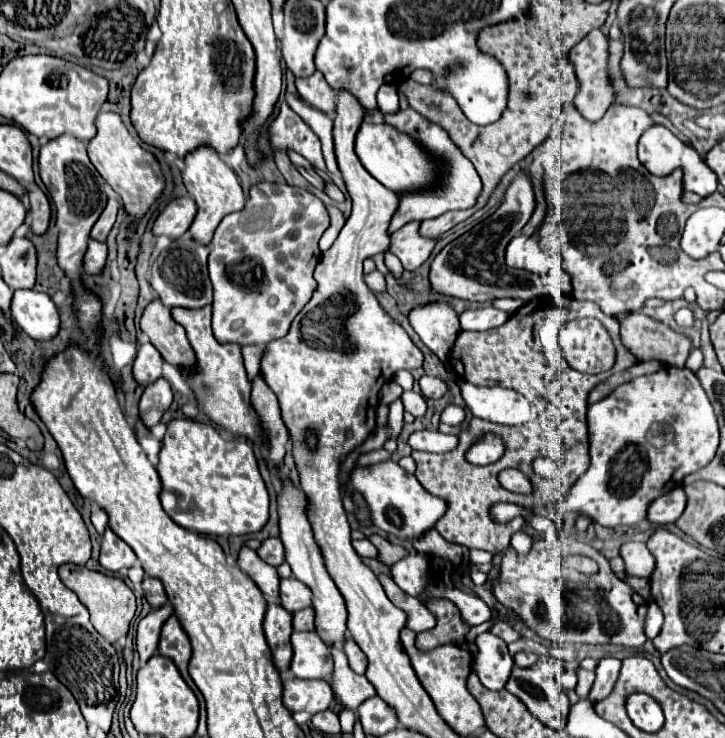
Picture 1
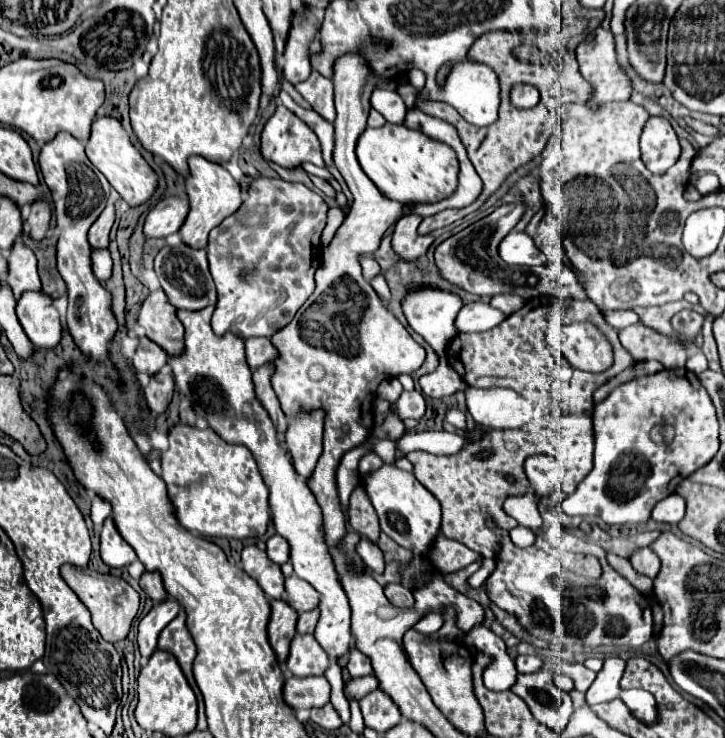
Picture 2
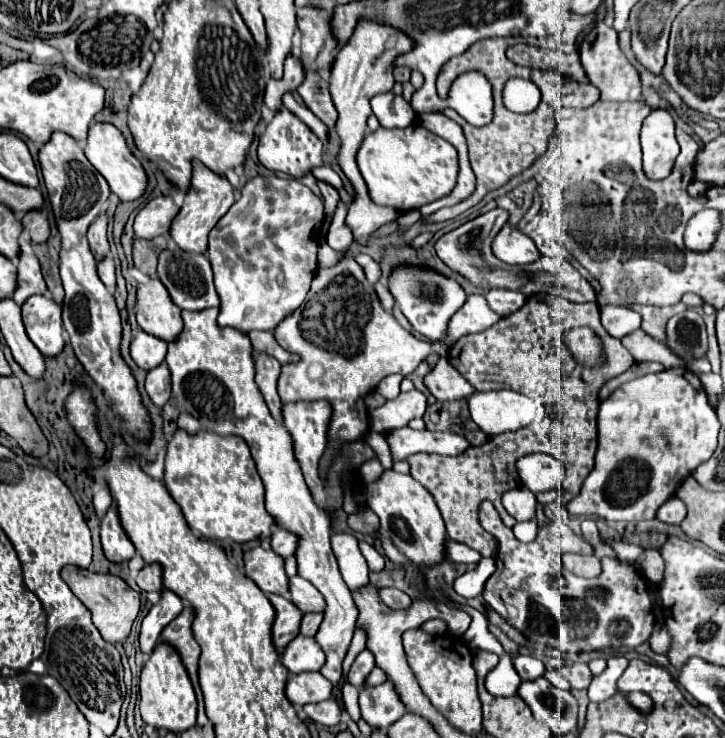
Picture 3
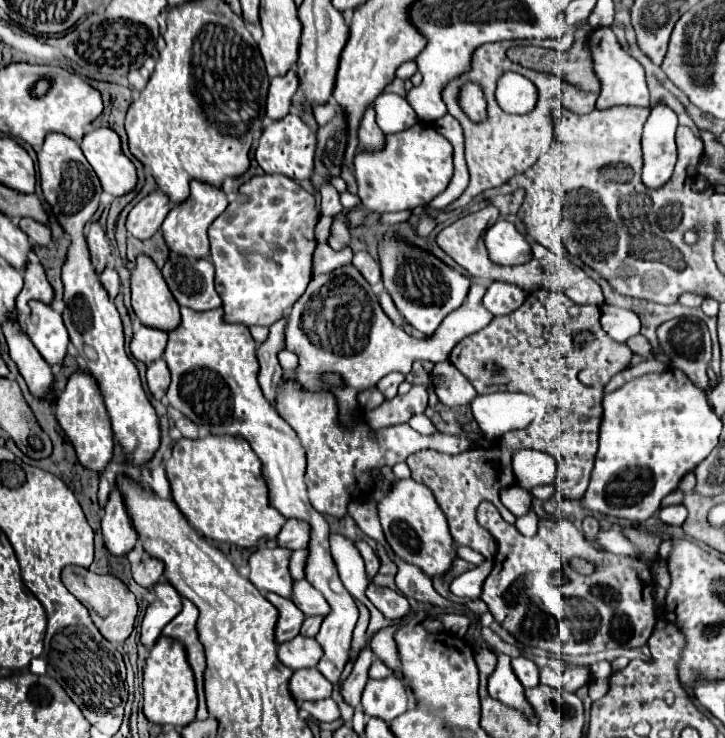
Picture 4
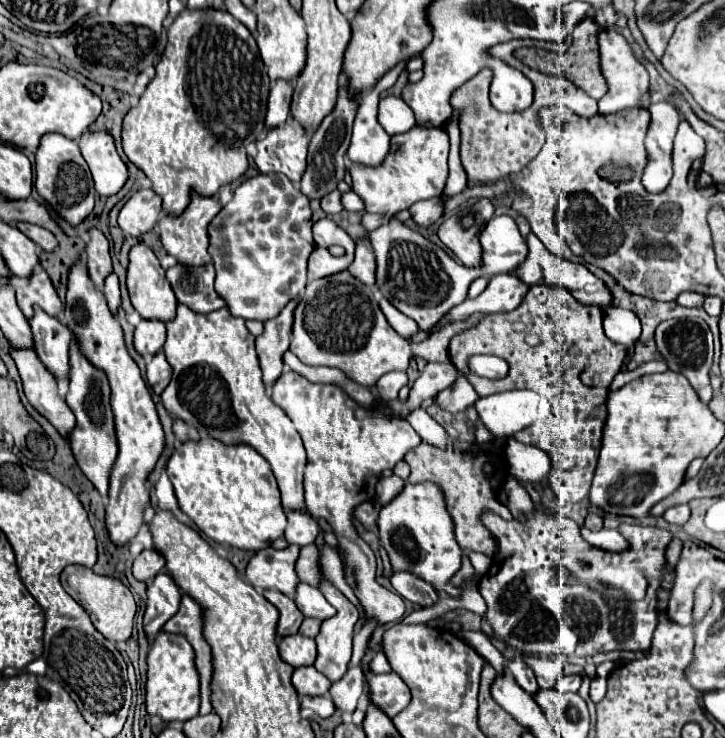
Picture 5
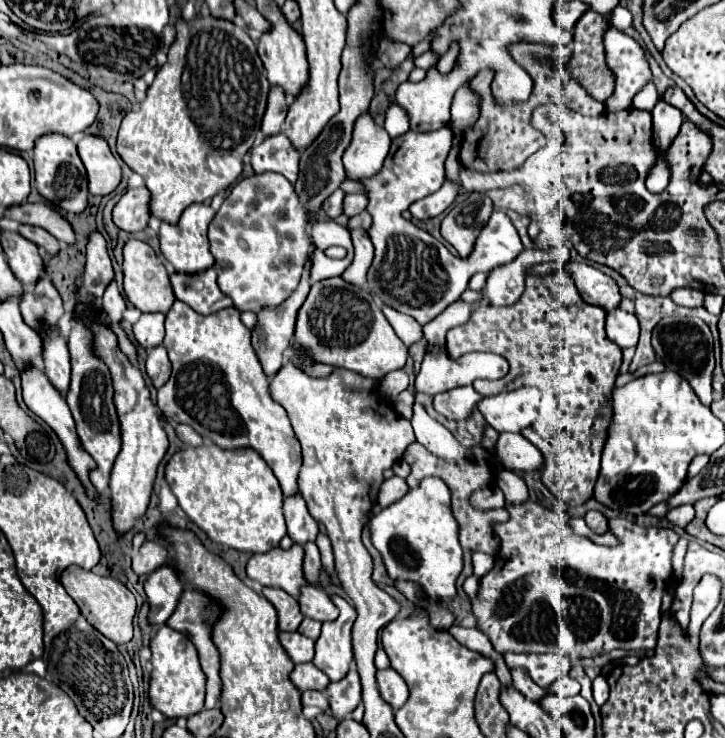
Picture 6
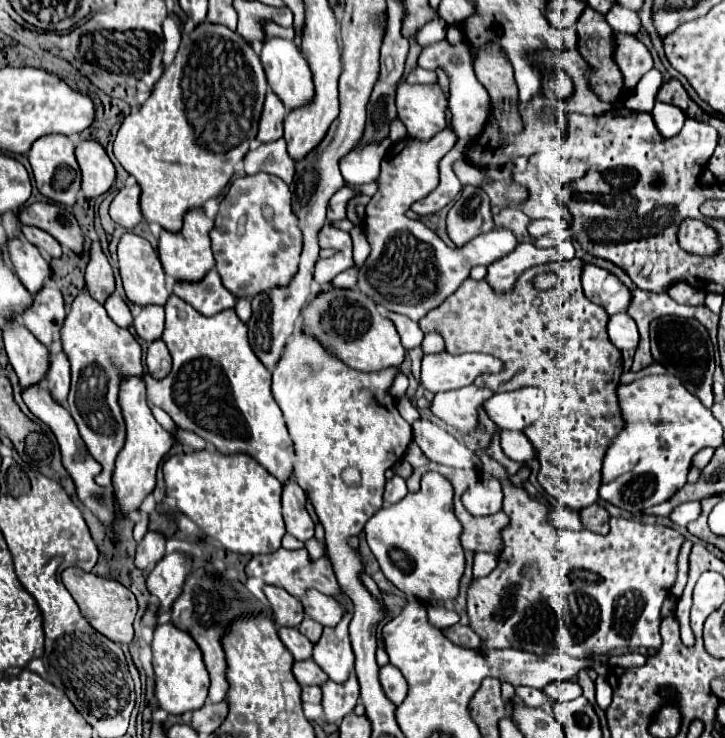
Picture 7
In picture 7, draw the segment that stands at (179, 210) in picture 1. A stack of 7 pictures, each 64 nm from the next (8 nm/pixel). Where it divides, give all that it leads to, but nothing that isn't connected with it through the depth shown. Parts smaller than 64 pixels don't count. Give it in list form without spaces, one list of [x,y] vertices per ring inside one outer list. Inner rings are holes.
[[[136,184],[122,186],[110,204],[110,216],[124,228],[134,228],[142,220],[140,212],[140,188]]]

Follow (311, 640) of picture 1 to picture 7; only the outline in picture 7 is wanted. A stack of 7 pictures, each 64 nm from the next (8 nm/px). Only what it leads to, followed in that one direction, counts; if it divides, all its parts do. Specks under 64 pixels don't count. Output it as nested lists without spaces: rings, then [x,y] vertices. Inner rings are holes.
[[[278,628],[282,644],[292,652],[294,660],[312,658],[312,644],[298,632],[298,628]]]

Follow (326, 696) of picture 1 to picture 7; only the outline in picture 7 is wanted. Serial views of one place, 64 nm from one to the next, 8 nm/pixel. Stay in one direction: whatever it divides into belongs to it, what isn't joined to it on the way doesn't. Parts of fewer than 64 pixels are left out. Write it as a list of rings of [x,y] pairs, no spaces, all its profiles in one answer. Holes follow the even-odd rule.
[[[300,660],[300,662],[294,662],[292,666],[292,672],[296,676],[296,680],[302,684],[302,686],[308,686],[308,684],[316,684],[316,686],[322,686],[328,676],[324,676],[324,670],[312,660]]]

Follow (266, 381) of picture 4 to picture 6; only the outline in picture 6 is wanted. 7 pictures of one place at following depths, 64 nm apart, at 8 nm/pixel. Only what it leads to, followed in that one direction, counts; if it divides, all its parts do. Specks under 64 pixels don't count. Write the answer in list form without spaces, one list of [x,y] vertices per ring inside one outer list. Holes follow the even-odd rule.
[[[312,244],[310,252],[308,252],[308,260],[304,264],[304,276],[300,278],[300,284],[296,288],[296,292],[292,292],[288,296],[288,300],[284,300],[284,304],[278,304],[276,308],[260,308],[260,312],[256,314],[258,316],[258,322],[256,322],[256,328],[252,328],[252,346],[254,346],[254,352],[266,372],[266,376],[274,376],[280,368],[282,368],[282,358],[284,358],[284,350],[288,348],[290,344],[290,336],[294,336],[294,324],[296,324],[296,314],[300,310],[300,306],[304,304],[308,292],[310,292],[310,258],[312,258],[312,252],[316,250],[316,246]]]

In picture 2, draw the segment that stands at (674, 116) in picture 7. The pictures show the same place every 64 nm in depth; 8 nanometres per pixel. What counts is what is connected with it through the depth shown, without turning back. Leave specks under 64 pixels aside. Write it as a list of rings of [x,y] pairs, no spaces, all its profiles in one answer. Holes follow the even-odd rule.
[[[650,116],[640,138],[642,162],[652,174],[664,174],[680,156],[680,142],[672,124],[662,116]]]

